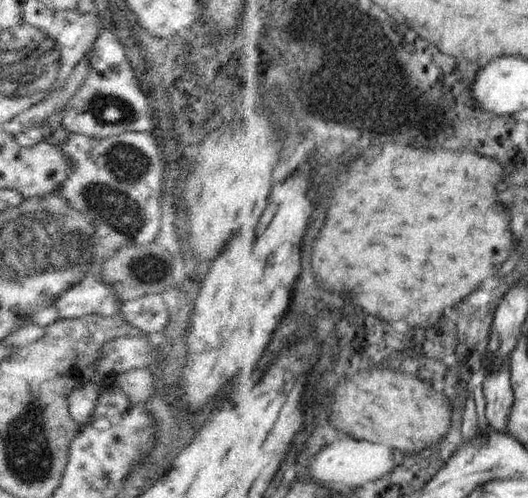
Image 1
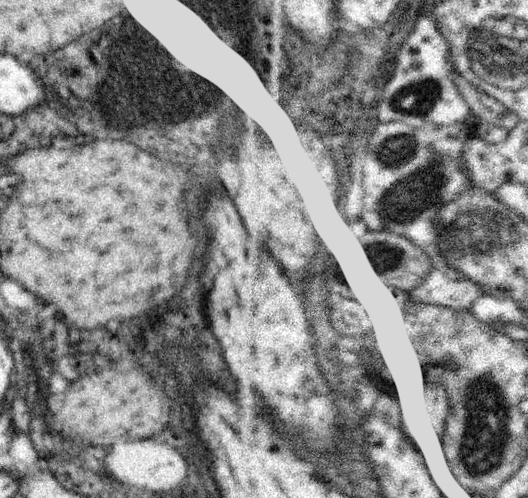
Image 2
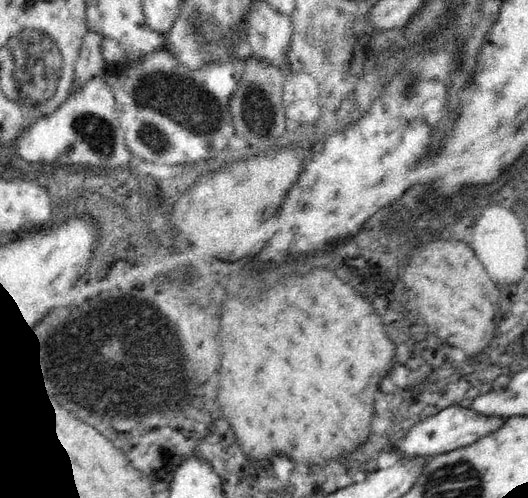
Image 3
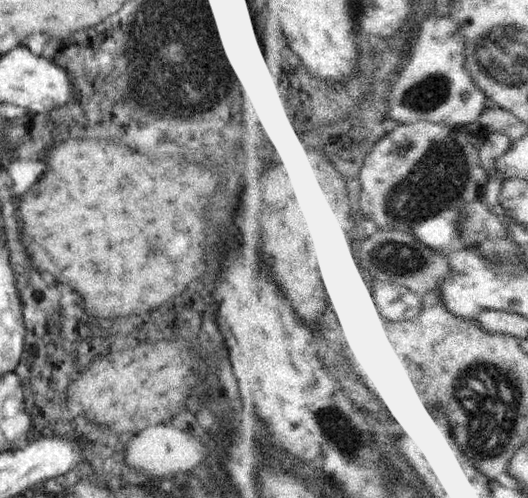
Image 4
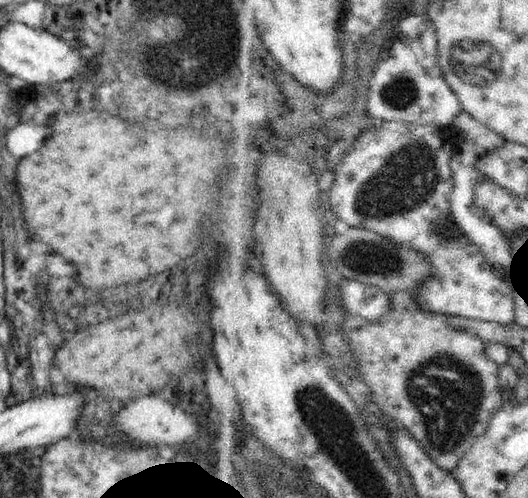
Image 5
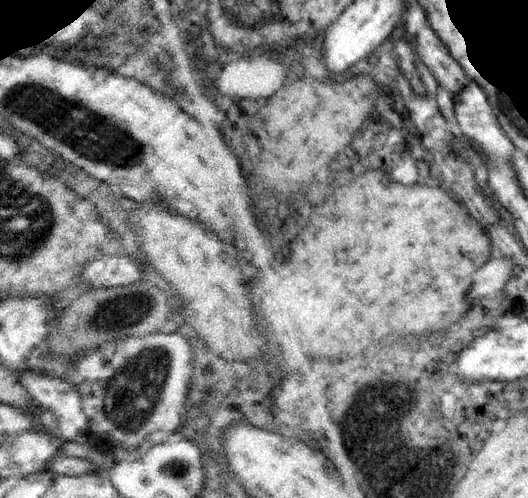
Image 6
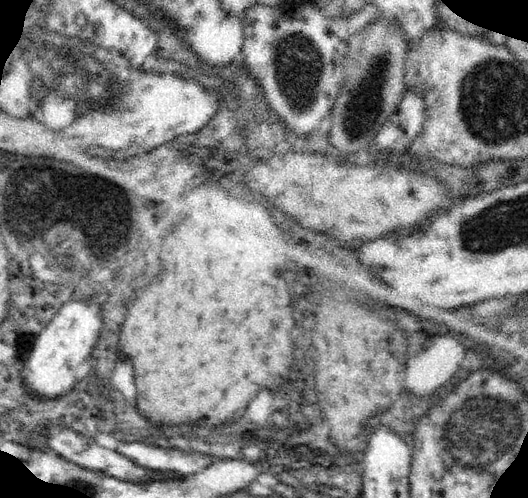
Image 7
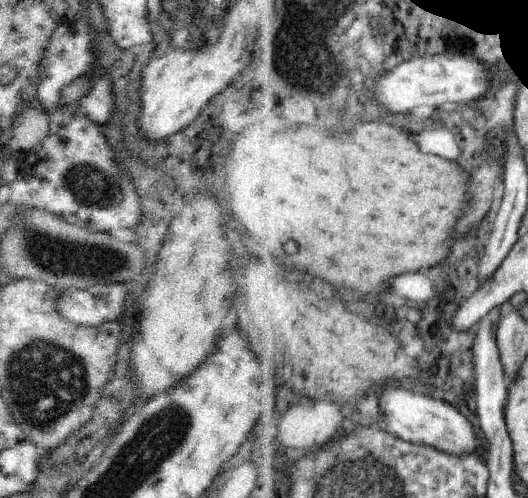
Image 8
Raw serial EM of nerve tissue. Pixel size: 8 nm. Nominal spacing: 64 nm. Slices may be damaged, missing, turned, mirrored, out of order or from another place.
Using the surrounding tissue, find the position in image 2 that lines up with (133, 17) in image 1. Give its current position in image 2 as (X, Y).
(393, 7)

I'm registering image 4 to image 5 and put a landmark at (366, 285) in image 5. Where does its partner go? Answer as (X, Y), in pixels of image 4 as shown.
(408, 285)

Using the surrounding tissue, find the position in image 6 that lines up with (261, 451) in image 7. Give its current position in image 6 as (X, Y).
(427, 146)

